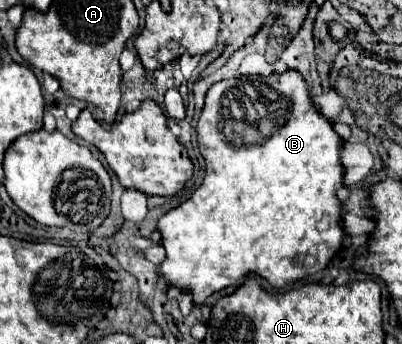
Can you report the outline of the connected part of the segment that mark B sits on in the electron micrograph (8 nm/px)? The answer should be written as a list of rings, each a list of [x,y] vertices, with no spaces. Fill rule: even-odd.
[[[286,71],[280,75],[272,73],[270,77],[246,75],[246,77],[236,77],[236,79],[214,83],[206,93],[206,101],[204,101],[204,109],[202,109],[202,115],[200,115],[198,125],[196,125],[196,133],[198,133],[198,149],[206,161],[206,175],[204,175],[202,185],[192,193],[192,197],[188,201],[184,201],[182,205],[178,205],[176,209],[168,211],[164,217],[158,219],[158,231],[162,235],[160,243],[166,249],[166,259],[160,265],[160,277],[170,287],[192,293],[194,305],[204,305],[204,301],[212,293],[222,291],[226,287],[232,287],[250,275],[258,275],[258,277],[266,279],[272,287],[282,289],[284,285],[290,285],[298,279],[304,279],[308,275],[314,275],[314,273],[326,269],[330,259],[340,251],[344,237],[346,237],[344,231],[340,229],[340,217],[342,217],[340,199],[334,195],[334,191],[344,185],[344,167],[340,165],[342,139],[332,129],[330,121],[324,119],[314,109],[302,75],[298,71]]]

